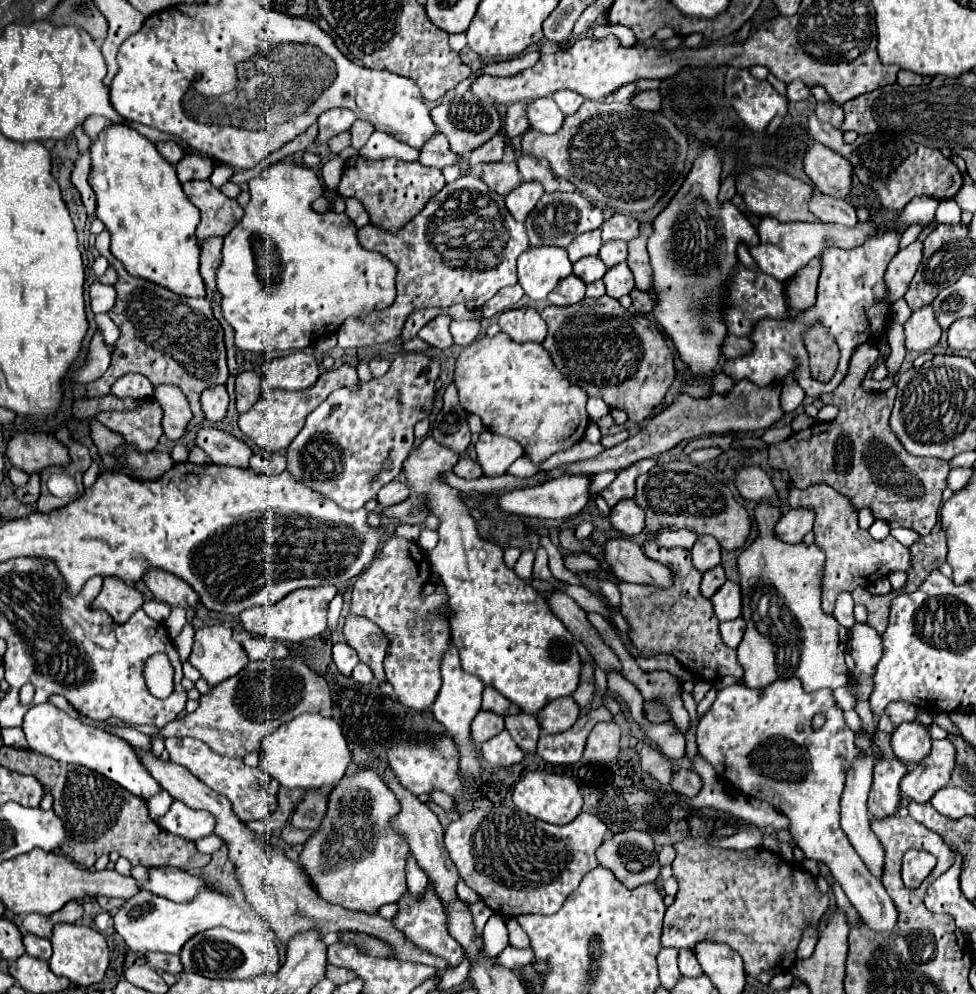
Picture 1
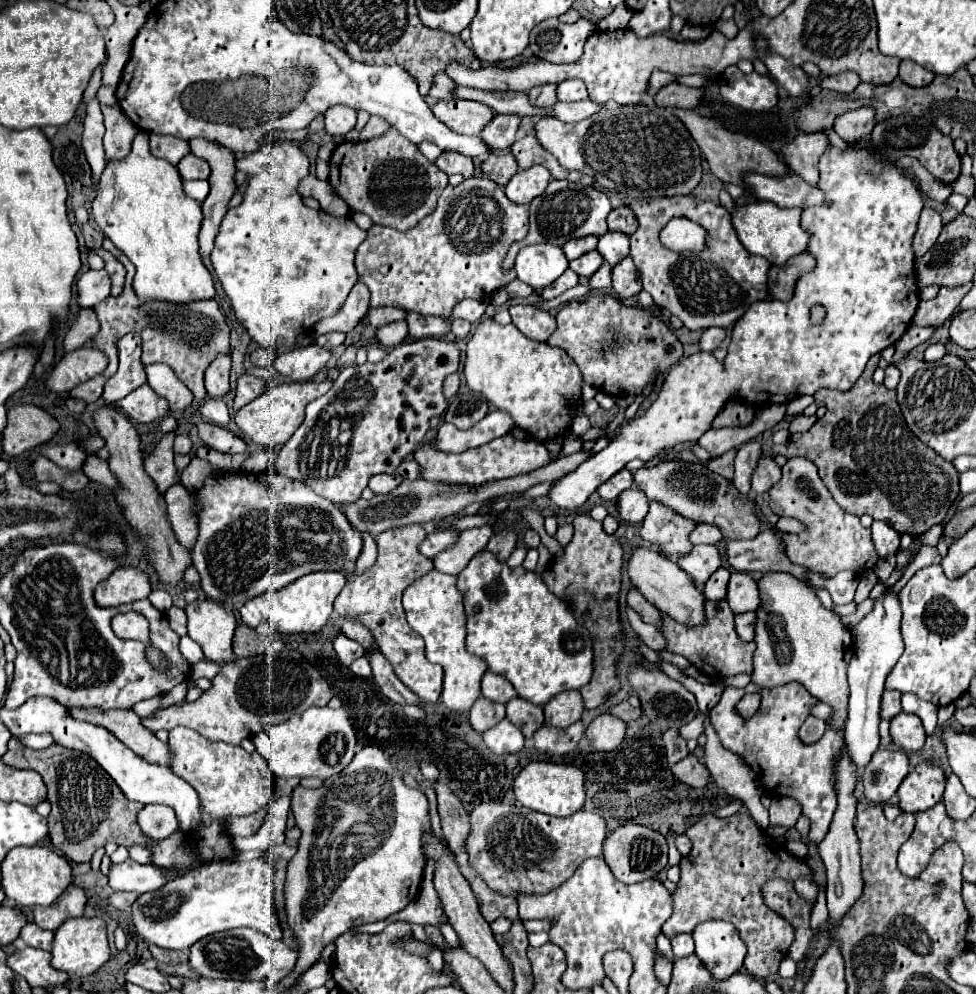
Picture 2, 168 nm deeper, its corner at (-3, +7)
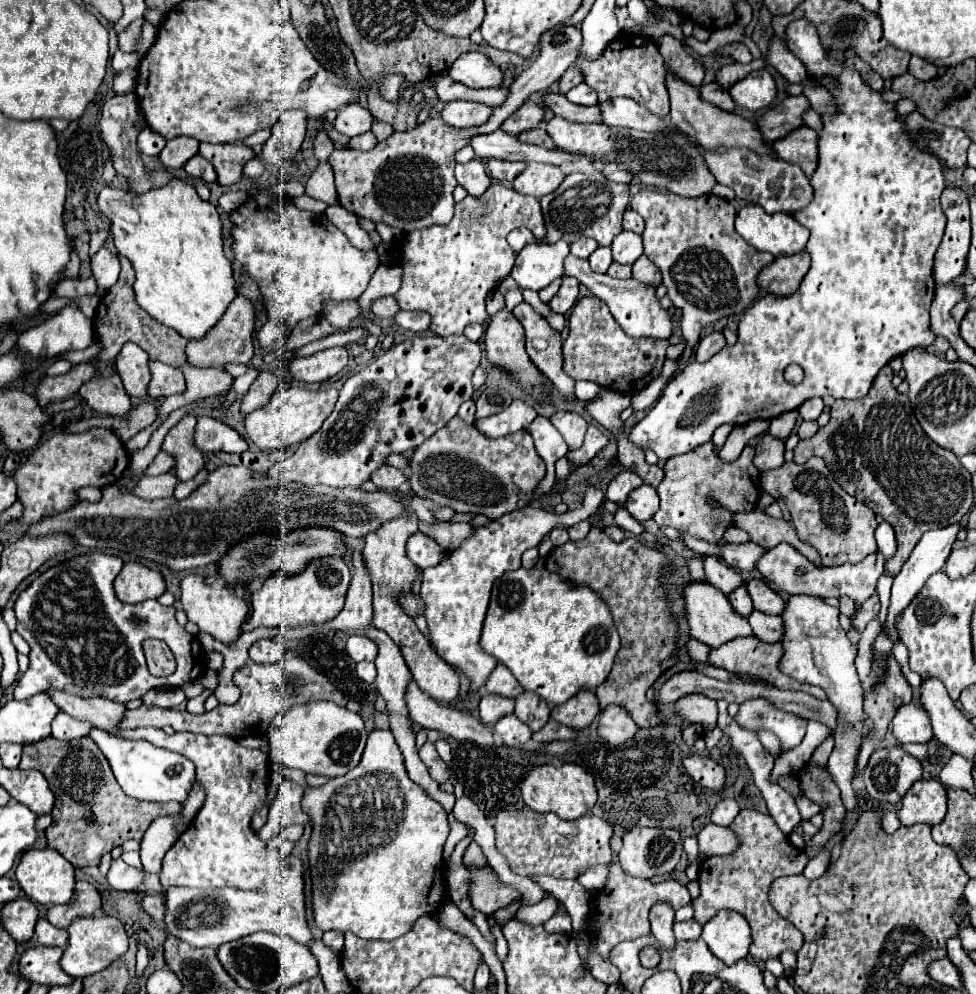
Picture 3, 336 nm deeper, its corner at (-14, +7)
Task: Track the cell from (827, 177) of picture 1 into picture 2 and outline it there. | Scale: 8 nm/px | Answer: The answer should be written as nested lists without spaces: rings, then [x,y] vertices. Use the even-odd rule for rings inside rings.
[[[822,131],[816,133],[802,133],[796,139],[792,139],[782,149],[782,157],[786,167],[800,175],[806,183],[816,185],[818,183],[818,159],[824,153],[828,145],[828,137]]]

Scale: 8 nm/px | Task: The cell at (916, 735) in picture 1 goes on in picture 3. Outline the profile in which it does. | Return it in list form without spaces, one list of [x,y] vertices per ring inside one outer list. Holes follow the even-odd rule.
[[[917,703],[903,705],[897,711],[897,715],[891,721],[891,731],[901,745],[905,745],[905,743],[929,743],[933,739],[931,719],[925,713],[925,709]]]

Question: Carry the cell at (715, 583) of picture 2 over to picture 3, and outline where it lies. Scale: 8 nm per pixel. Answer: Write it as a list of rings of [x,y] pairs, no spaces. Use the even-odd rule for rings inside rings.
[[[739,585],[739,587],[737,587],[733,593],[729,593],[727,597],[729,597],[733,609],[735,609],[739,615],[747,617],[747,615],[753,611],[751,597],[747,597],[747,589],[745,589],[745,585]]]

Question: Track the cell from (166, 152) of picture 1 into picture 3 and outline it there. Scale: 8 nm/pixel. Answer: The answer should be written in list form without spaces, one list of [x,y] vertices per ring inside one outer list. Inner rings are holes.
[[[175,137],[167,141],[163,151],[159,153],[159,159],[167,169],[181,169],[185,161],[197,155],[197,149],[199,149],[199,141],[191,137]]]

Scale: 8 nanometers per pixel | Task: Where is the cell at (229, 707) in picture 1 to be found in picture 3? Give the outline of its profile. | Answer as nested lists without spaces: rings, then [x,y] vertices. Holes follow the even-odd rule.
[[[293,657],[289,659],[289,663],[265,663],[265,665],[249,661],[247,665],[235,671],[233,681],[241,691],[239,701],[233,705],[219,705],[211,713],[203,713],[203,715],[191,715],[189,711],[141,705],[139,709],[125,713],[121,727],[123,729],[135,729],[135,727],[161,729],[165,725],[171,725],[175,731],[195,731],[203,735],[227,735],[233,739],[247,735],[263,737],[273,717],[279,713],[287,713],[293,705],[303,705],[311,701],[335,701],[337,705],[345,707],[347,703],[347,697],[341,691],[337,691],[333,683],[323,673],[313,669],[303,657]]]

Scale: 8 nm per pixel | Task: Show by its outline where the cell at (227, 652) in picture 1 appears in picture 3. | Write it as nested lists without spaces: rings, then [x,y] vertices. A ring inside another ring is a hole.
[[[187,575],[181,581],[181,603],[187,613],[187,619],[193,621],[201,633],[209,633],[213,639],[233,645],[241,635],[241,625],[247,619],[247,603],[227,591],[227,587],[209,587],[199,575]]]

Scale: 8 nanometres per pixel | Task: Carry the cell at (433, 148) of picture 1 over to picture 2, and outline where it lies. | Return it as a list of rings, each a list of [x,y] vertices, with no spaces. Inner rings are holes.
[[[454,151],[442,153],[434,163],[436,163],[444,173],[448,173],[448,175],[460,173],[460,175],[464,175],[464,179],[468,179],[468,177],[472,177],[472,173],[474,173],[472,159],[460,155],[460,153],[454,153]]]

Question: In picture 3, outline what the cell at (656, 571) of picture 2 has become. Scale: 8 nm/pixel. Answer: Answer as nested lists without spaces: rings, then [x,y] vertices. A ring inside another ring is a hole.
[[[705,581],[687,583],[683,589],[683,601],[685,601],[685,619],[689,623],[691,637],[695,637],[697,641],[703,641],[709,647],[719,647],[719,645],[731,641],[731,637],[753,635],[747,619],[739,617],[739,613],[735,613],[731,609],[731,603],[727,601],[727,597]]]

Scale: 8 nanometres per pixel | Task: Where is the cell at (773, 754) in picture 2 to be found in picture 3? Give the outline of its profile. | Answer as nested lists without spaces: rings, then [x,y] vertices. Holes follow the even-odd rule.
[[[755,697],[743,701],[739,705],[739,713],[735,715],[735,723],[751,733],[771,731],[781,741],[781,753],[797,747],[805,735],[807,719],[777,709],[771,701],[763,697]]]

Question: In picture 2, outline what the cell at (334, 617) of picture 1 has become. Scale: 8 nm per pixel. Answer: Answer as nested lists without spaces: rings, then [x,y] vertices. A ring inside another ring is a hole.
[[[368,535],[368,537],[362,537],[362,541],[364,541],[364,551],[360,553],[360,557],[356,559],[356,575],[360,575],[360,573],[364,573],[368,567],[372,567],[374,565],[374,561],[376,561],[376,541],[374,541],[374,537],[372,535]]]

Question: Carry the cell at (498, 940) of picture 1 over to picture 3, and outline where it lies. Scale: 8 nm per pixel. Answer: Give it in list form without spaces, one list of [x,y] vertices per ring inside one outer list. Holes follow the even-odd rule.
[[[553,897],[553,899],[545,899],[543,903],[537,903],[537,905],[523,905],[517,913],[515,913],[515,919],[517,921],[523,921],[527,925],[543,925],[549,917],[553,917],[555,909],[557,909],[559,901]]]

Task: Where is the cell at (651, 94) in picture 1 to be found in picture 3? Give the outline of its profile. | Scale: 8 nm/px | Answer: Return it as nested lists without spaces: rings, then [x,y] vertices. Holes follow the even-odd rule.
[[[707,83],[707,85],[701,85],[699,87],[699,95],[703,101],[723,109],[723,111],[733,111],[735,109],[735,103],[731,99],[731,95],[727,93],[727,89],[723,89],[721,85],[717,83]]]

